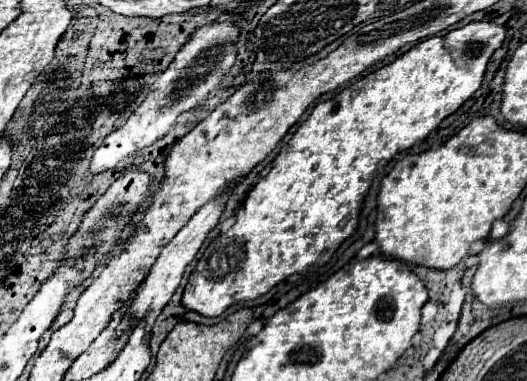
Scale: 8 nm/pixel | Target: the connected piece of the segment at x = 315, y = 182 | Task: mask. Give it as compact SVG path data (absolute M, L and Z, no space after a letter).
M473 21L441 35L439 39L435 35L417 43L393 63L351 83L333 99L317 103L291 141L283 145L279 155L261 171L261 179L249 191L237 213L235 225L227 233L215 237L201 255L189 283L185 285L181 299L183 307L205 317L219 317L235 303L253 301L265 295L289 275L329 261L339 245L357 229L363 199L381 167L385 167L397 153L423 141L445 117L455 113L481 87L489 57L501 47L503 39L505 25Z

